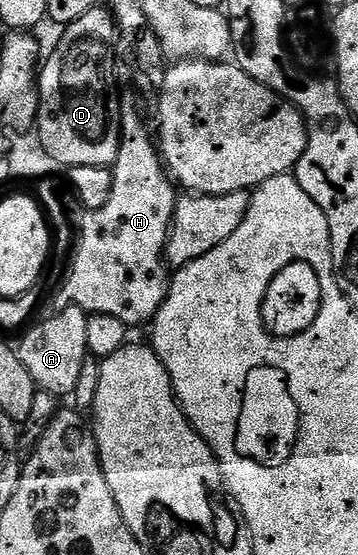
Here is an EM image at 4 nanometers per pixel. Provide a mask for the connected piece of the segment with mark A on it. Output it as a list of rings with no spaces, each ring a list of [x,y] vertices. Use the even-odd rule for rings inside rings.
[[[73,303],[66,307],[68,309],[45,318],[40,325],[32,324],[22,334],[23,342],[17,345],[19,361],[25,363],[25,371],[29,371],[36,386],[56,395],[74,394],[77,378],[81,375],[81,363],[85,363],[89,355],[85,343],[85,323],[88,314],[78,309]]]

